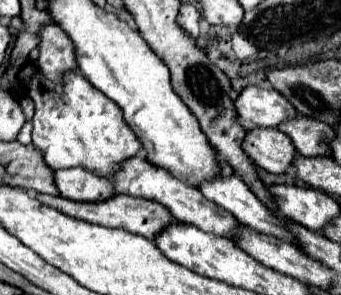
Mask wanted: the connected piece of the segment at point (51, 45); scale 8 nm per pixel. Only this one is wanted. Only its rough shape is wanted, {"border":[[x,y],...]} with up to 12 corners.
{"border":[[58,26],[40,32],[40,72],[62,84],[76,48]]}

